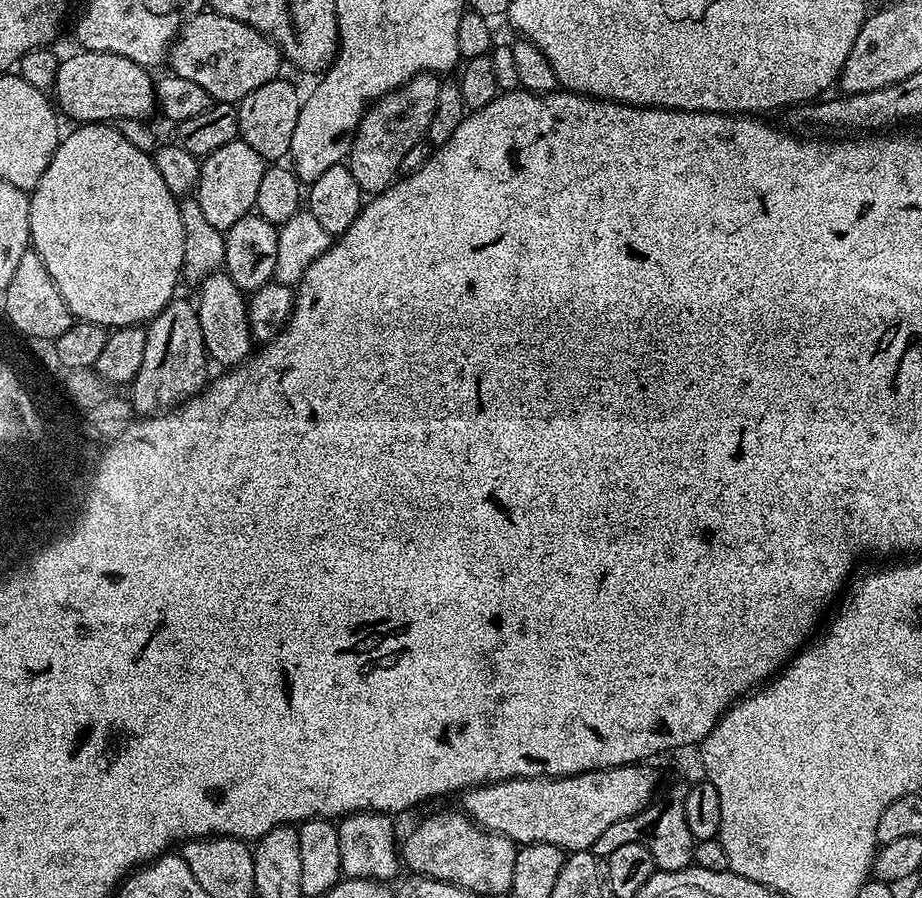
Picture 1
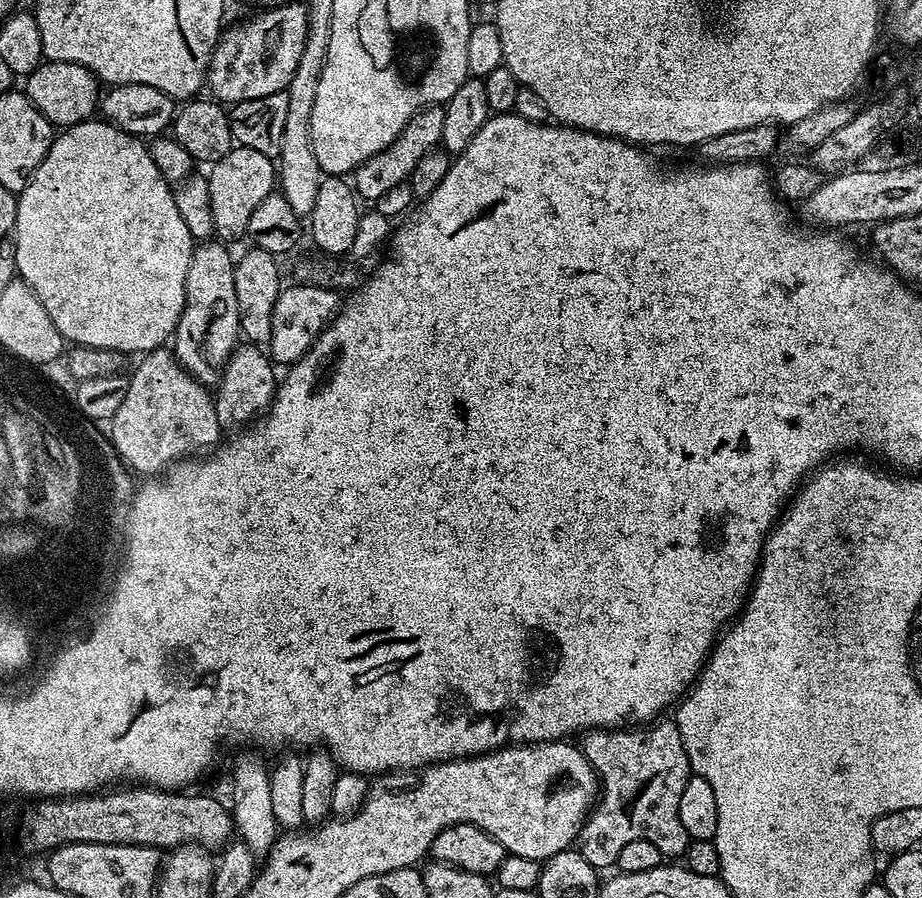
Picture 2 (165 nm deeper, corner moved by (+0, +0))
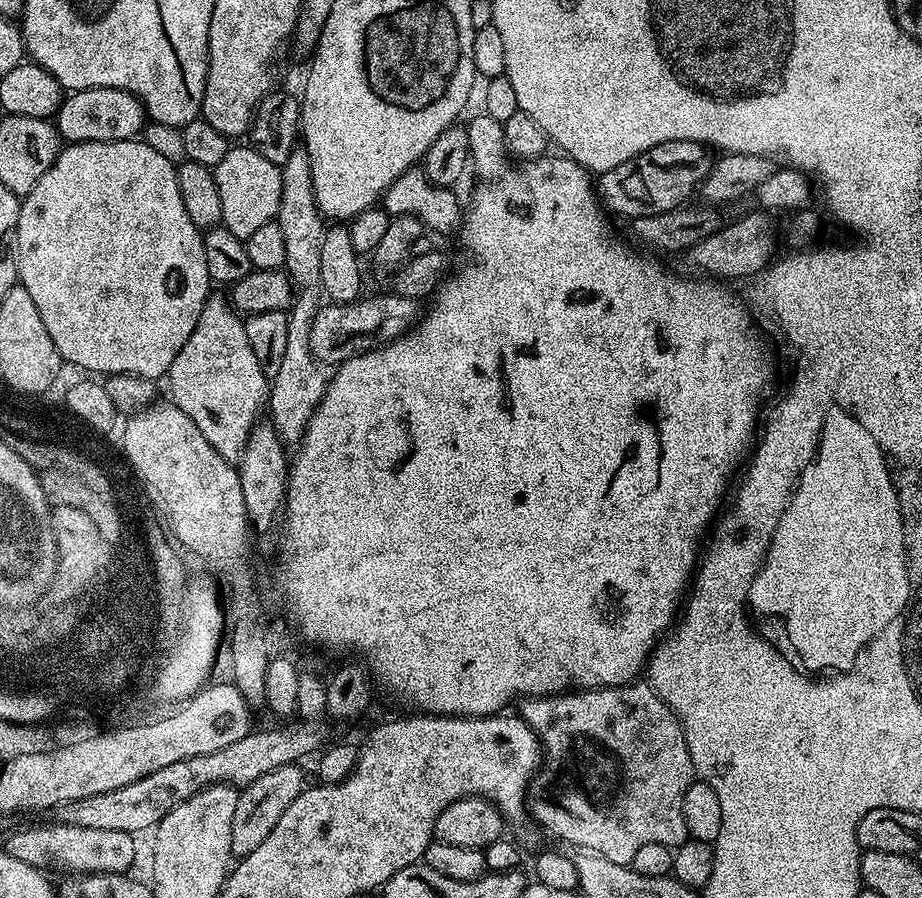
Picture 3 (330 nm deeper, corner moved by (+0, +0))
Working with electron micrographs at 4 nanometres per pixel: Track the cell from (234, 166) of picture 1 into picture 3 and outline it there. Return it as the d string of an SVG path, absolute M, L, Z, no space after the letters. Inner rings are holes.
M251 146L244 148L229 147L226 158L218 162L216 167L216 181L218 195L222 197L222 224L230 230L230 234L245 241L266 222L276 219L280 203L282 202L282 174L281 165L262 158Z

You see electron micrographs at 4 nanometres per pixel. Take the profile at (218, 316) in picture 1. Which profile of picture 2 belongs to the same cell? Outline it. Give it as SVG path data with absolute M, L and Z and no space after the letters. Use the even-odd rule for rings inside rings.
M237 347L228 360L220 383L214 392L218 422L225 433L232 431L235 433L267 413L278 387L278 375L276 376L275 371L277 372L277 369L263 347Z

